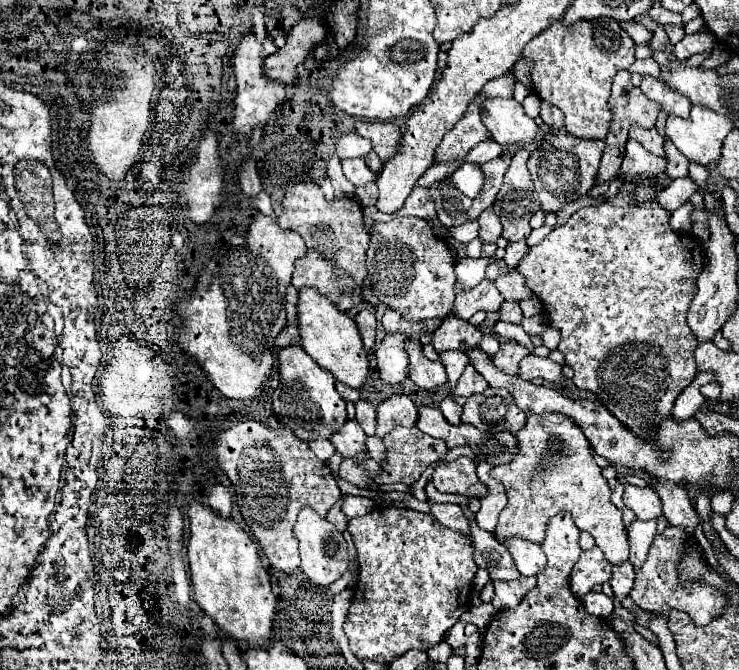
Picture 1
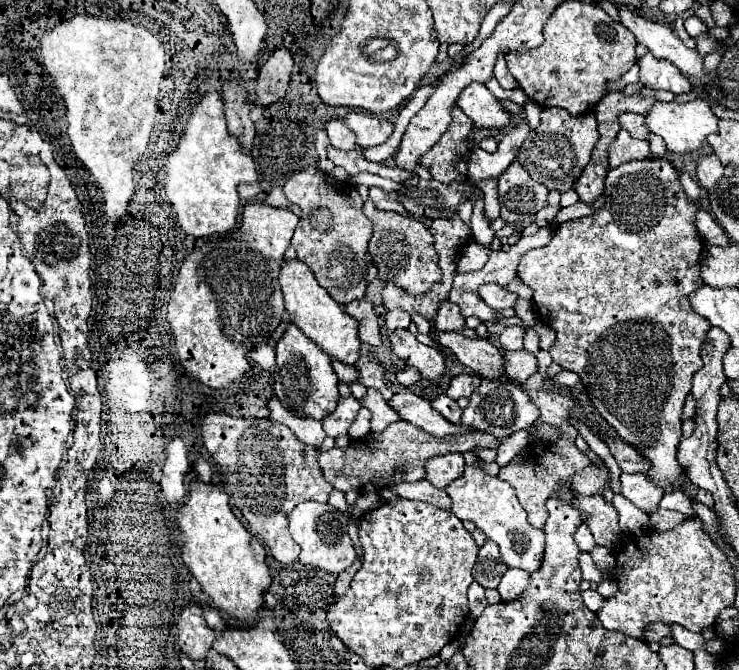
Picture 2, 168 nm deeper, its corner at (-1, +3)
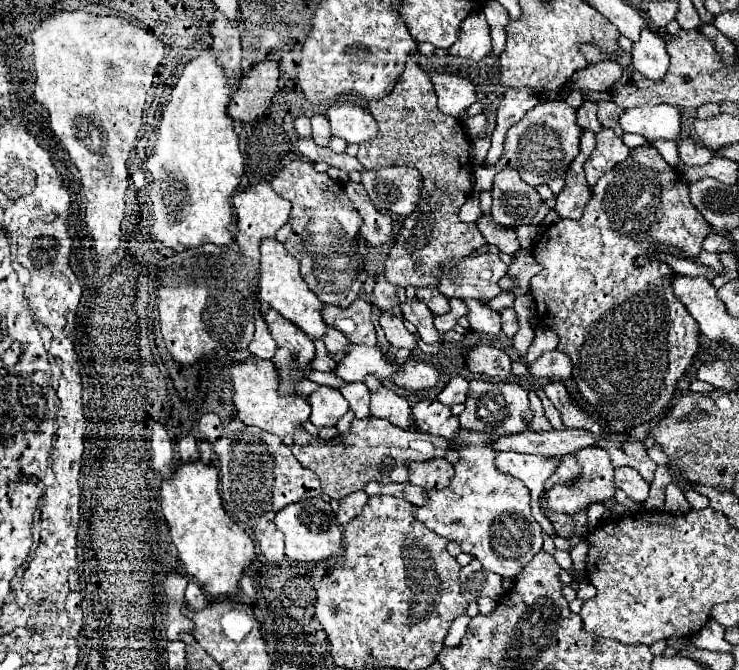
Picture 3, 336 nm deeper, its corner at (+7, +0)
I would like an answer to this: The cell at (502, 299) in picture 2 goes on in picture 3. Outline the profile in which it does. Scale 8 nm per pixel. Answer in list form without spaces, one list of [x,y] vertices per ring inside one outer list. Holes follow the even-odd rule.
[[[480,253],[474,257],[466,257],[456,263],[456,267],[450,271],[450,267],[444,267],[442,271],[446,273],[438,285],[440,293],[446,297],[460,297],[460,299],[478,299],[478,301],[490,301],[502,293],[498,281],[506,275],[506,265],[496,253]]]

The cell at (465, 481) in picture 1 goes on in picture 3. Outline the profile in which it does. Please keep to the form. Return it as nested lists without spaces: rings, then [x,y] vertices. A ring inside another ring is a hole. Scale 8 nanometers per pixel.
[[[430,459],[424,463],[408,463],[410,483],[424,489],[440,489],[450,485],[454,477],[454,465],[446,459]]]

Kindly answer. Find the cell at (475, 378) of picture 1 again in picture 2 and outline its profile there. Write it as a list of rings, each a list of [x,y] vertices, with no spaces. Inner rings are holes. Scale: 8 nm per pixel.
[[[462,374],[462,376],[452,378],[446,394],[450,398],[454,398],[454,400],[458,400],[458,398],[470,398],[470,394],[478,388],[478,384],[480,384],[478,376],[474,376],[474,374]]]

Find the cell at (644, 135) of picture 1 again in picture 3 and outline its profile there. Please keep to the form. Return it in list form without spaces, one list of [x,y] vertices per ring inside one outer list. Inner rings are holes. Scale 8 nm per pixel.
[[[600,101],[600,105],[598,105],[598,119],[600,119],[600,123],[604,127],[610,127],[618,137],[624,135],[624,131],[620,129],[620,123],[618,123],[620,113],[624,113],[624,109],[620,109],[620,105],[616,107],[614,101]]]

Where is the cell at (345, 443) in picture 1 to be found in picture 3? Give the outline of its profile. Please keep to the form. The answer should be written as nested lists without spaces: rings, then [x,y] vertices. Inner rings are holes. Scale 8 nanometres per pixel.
[[[318,387],[310,395],[308,403],[312,407],[310,423],[318,429],[334,427],[338,419],[348,411],[348,401],[344,401],[344,395],[332,387]]]

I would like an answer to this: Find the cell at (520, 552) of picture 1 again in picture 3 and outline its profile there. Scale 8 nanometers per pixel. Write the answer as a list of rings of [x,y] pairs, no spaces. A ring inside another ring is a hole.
[[[464,429],[456,435],[458,453],[460,453],[460,461],[454,465],[456,475],[448,487],[438,491],[428,491],[430,501],[424,507],[416,507],[416,519],[420,519],[434,533],[450,541],[458,541],[462,545],[462,551],[474,555],[484,565],[484,569],[498,573],[502,577],[516,577],[520,569],[524,569],[524,565],[532,561],[532,557],[542,549],[542,529],[530,513],[530,491],[524,487],[524,483],[512,475],[500,473],[494,467],[496,451],[488,447],[488,441],[492,439],[494,435],[474,433]]]

